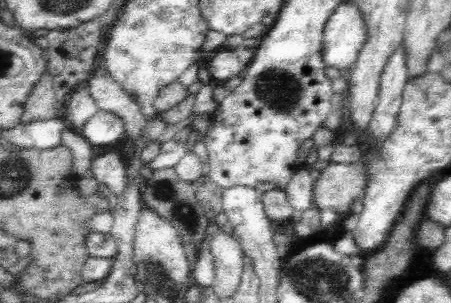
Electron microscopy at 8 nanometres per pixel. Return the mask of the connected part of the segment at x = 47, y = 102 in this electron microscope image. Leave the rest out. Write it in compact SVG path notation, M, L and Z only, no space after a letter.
M44 72L40 80L34 84L32 92L24 103L21 123L32 123L40 120L51 120L59 116L55 104L55 88L50 73Z

